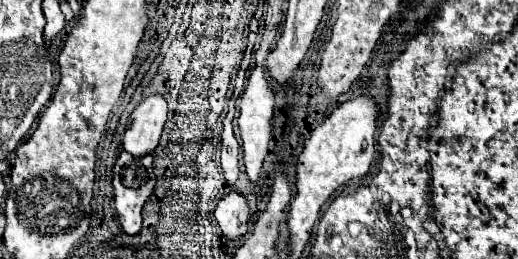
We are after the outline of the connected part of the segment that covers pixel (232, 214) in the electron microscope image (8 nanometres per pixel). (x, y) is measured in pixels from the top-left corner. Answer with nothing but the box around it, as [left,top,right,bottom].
[214,191,250,239]

